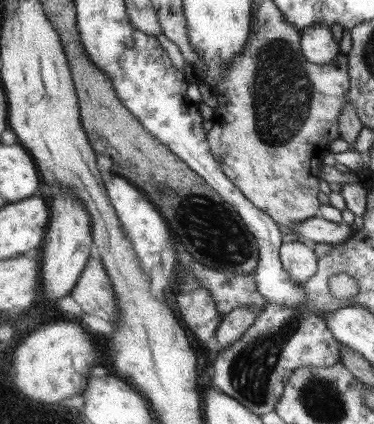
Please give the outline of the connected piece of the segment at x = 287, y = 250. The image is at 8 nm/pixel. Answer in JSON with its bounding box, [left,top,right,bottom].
[279,241,320,285]

